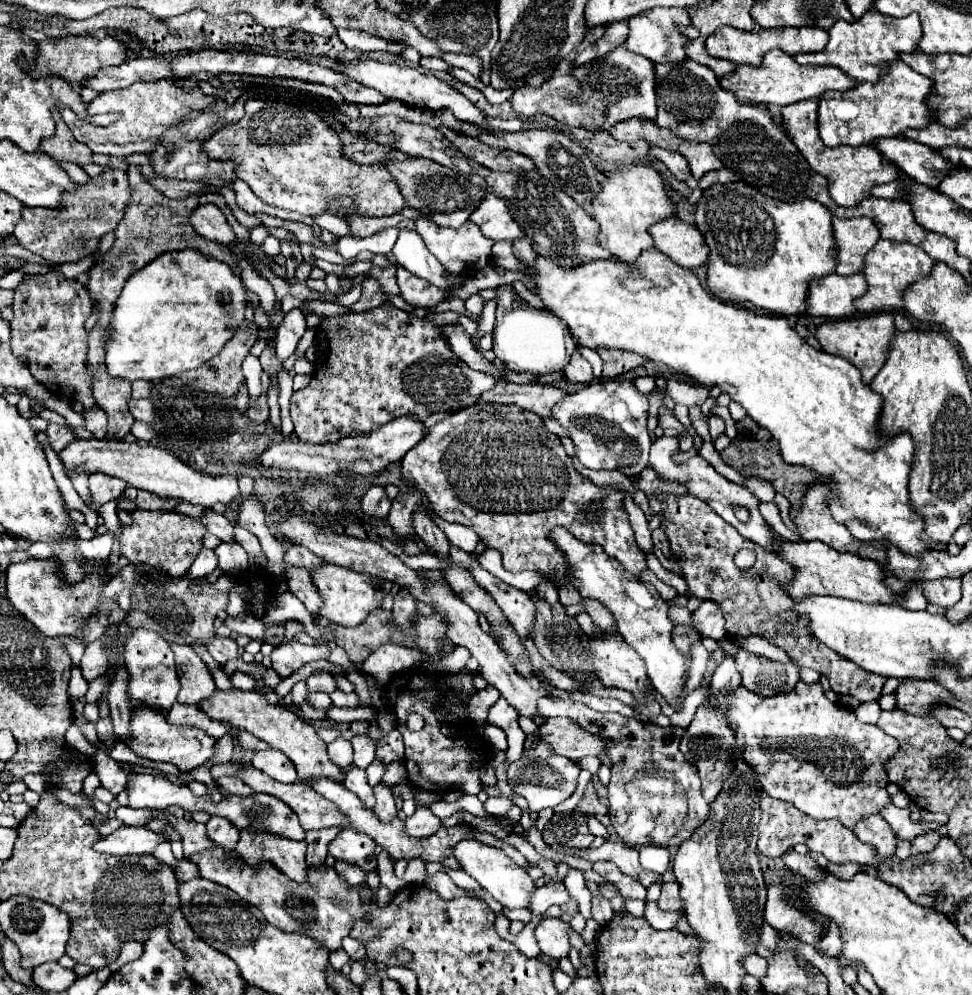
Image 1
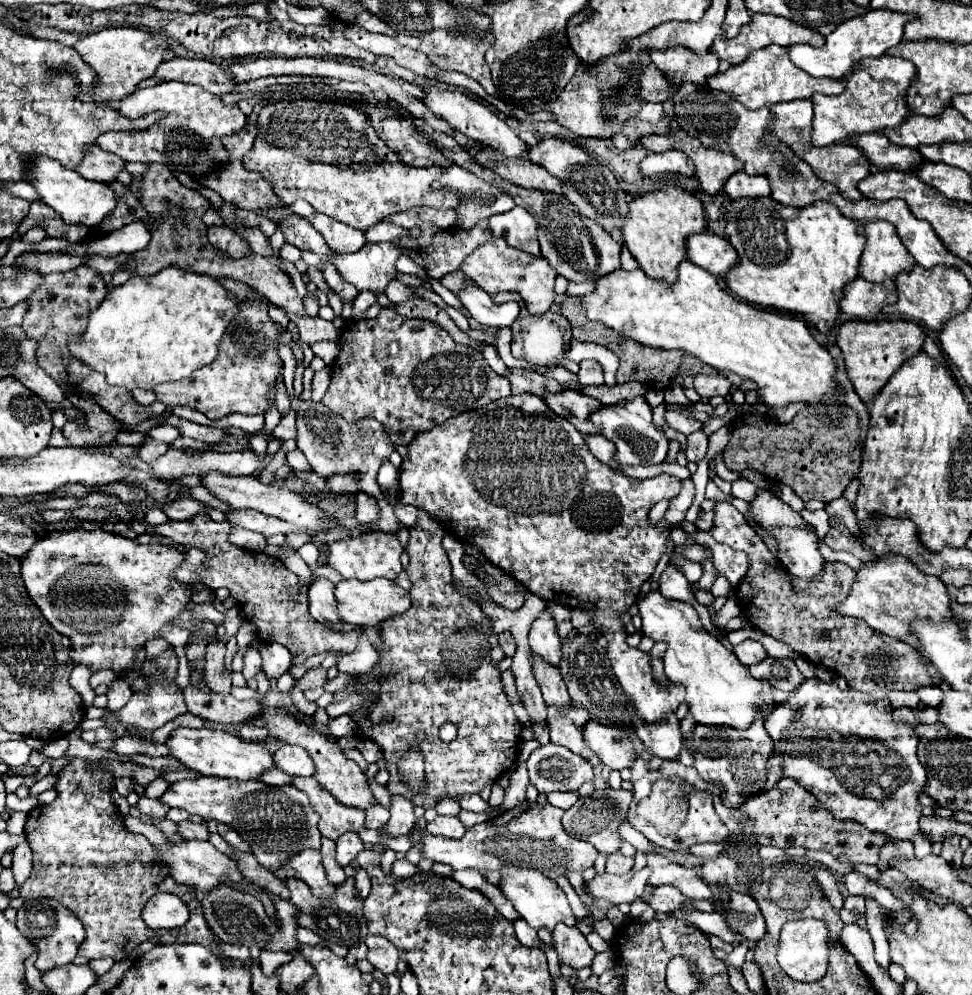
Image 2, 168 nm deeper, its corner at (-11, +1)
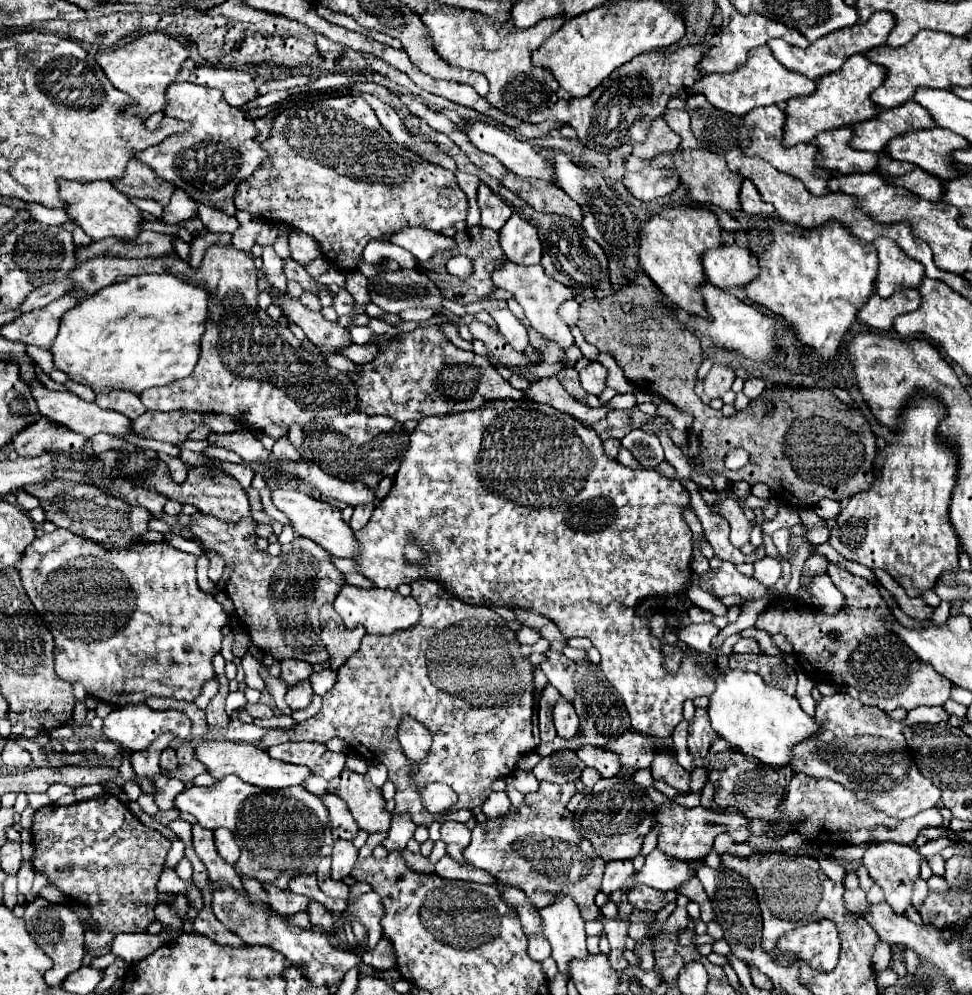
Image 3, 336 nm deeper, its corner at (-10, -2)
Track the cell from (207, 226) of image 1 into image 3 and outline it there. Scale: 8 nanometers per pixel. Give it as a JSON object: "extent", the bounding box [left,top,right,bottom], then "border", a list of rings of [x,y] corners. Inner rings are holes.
{"extent":[70,247,356,429],"border":[[[208,247],[202,259],[202,265],[198,269],[190,267],[178,257],[146,257],[146,259],[122,259],[122,257],[96,257],[80,263],[70,277],[76,281],[74,291],[80,295],[80,299],[92,295],[94,291],[106,287],[108,283],[114,283],[118,277],[130,277],[130,275],[142,275],[142,273],[174,273],[180,275],[182,281],[198,285],[206,289],[208,293],[208,319],[204,321],[204,335],[200,337],[200,355],[214,355],[214,363],[200,359],[198,365],[194,367],[192,375],[186,379],[178,379],[176,383],[164,385],[164,387],[152,387],[144,391],[144,405],[138,395],[132,395],[130,391],[116,391],[108,395],[98,395],[96,403],[104,409],[116,409],[124,413],[128,419],[138,419],[146,409],[152,411],[174,411],[174,409],[194,409],[194,411],[204,411],[204,413],[224,413],[234,417],[238,423],[244,423],[246,429],[264,429],[270,423],[276,425],[292,425],[298,423],[300,427],[320,423],[320,421],[330,421],[336,415],[346,415],[354,413],[356,409],[352,403],[356,403],[356,383],[332,367],[326,365],[326,359],[322,355],[310,355],[310,351],[292,335],[292,331],[278,321],[270,319],[264,309],[258,307],[258,271],[254,267],[254,261],[250,255],[228,247]]]}

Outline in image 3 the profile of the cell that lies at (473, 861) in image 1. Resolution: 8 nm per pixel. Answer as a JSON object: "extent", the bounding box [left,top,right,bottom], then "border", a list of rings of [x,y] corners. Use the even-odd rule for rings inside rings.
{"extent":[540,895,588,977],"border":[[[558,895],[552,905],[540,909],[540,917],[544,919],[542,933],[552,945],[552,957],[558,963],[558,971],[570,977],[572,959],[588,957],[580,909],[566,895]]]}

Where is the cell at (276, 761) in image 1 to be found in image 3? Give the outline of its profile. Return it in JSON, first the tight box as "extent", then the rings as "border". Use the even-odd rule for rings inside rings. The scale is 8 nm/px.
{"extent":[268,741,346,781],"border":[[[314,741],[282,743],[282,745],[268,749],[268,753],[272,759],[278,759],[278,761],[306,765],[312,769],[314,775],[320,775],[326,781],[340,775],[340,771],[344,769],[344,761],[346,761],[344,753],[332,753],[326,749],[326,745],[320,745]]]}

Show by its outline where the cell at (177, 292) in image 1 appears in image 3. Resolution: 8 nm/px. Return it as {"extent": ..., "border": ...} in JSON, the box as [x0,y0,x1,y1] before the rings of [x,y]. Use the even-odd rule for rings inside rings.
{"extent":[50,273,206,395],"border":[[[172,273],[128,277],[126,281],[102,287],[92,297],[84,297],[82,303],[62,315],[58,335],[50,347],[54,369],[64,371],[74,383],[88,385],[94,393],[126,389],[140,395],[148,387],[166,385],[192,373],[200,355],[200,335],[204,333],[204,325],[200,323],[204,323],[206,313],[206,291],[184,283]]]}

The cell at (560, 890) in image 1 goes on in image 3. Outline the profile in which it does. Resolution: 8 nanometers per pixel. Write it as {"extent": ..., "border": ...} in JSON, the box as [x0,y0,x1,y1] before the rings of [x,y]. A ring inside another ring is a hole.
{"extent":[636,849,696,891],"border":[[[654,849],[648,853],[648,859],[642,867],[642,871],[636,875],[636,883],[640,885],[650,885],[658,891],[678,891],[688,879],[692,879],[696,871],[684,863],[668,857],[666,853]]]}

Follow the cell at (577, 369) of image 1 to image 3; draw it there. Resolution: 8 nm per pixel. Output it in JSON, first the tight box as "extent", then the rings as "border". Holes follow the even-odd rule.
{"extent":[580,363,608,395],"border":[[[588,363],[580,371],[580,383],[584,391],[592,395],[600,395],[606,389],[606,377],[608,377],[608,371],[602,363]]]}

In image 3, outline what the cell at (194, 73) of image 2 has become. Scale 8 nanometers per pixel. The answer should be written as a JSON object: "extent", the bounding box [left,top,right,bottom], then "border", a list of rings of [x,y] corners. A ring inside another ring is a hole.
{"extent":[188,65,258,107],"border":[[[204,65],[196,67],[188,77],[188,81],[210,89],[212,87],[220,89],[224,93],[224,99],[234,107],[242,107],[258,97],[254,77],[242,69],[222,69],[222,67]]]}

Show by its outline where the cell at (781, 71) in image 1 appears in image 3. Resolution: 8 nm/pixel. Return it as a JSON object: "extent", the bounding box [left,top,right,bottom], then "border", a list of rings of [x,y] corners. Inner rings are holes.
{"extent":[686,47,816,115],"border":[[[758,47],[756,51],[752,51],[752,55],[748,57],[748,63],[744,63],[744,67],[736,69],[734,73],[728,75],[720,75],[720,73],[708,73],[704,77],[700,77],[696,81],[694,87],[686,89],[688,95],[698,95],[702,93],[708,103],[712,103],[714,107],[732,113],[732,115],[746,115],[748,111],[756,109],[756,107],[764,107],[764,105],[784,105],[790,97],[796,95],[810,95],[816,89],[816,83],[810,81],[808,77],[800,75],[800,73],[792,73],[788,71],[784,65],[780,65],[772,51],[768,51],[768,47]]]}

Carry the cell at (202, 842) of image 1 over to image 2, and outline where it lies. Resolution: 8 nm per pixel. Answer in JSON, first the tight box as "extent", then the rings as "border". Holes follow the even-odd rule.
{"extent":[231,848,289,898],"border":[[[231,848],[231,850],[235,856],[235,862],[237,862],[237,870],[245,876],[245,880],[249,880],[249,882],[257,884],[259,888],[265,888],[281,898],[289,896],[285,884],[279,878],[275,878],[267,868],[263,868],[251,852],[237,852],[237,848]]]}

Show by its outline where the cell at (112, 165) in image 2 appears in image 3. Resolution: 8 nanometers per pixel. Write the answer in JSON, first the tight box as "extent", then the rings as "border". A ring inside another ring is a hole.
{"extent":[112,159,174,207],"border":[[[132,159],[126,167],[126,173],[122,179],[112,181],[112,185],[128,195],[128,197],[140,197],[140,199],[154,199],[156,203],[160,203],[162,207],[168,205],[172,193],[174,193],[174,185],[160,179],[150,167],[146,167],[144,163],[140,163],[138,159]]]}

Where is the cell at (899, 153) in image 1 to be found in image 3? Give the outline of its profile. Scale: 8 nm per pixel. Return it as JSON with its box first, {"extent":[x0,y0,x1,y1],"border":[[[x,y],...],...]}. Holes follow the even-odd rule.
{"extent":[816,127,878,173],"border":[[[840,127],[840,131],[824,131],[816,135],[816,165],[836,173],[868,173],[878,165],[878,153],[858,151],[850,147],[852,129]]]}

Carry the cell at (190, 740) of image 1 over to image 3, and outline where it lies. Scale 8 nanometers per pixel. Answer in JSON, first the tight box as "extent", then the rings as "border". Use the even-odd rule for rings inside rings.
{"extent":[196,739,312,791],"border":[[[218,739],[200,741],[196,745],[196,757],[208,767],[208,773],[214,775],[216,779],[222,779],[226,775],[238,775],[242,781],[246,781],[250,785],[274,789],[274,791],[292,787],[292,785],[304,785],[304,781],[312,775],[312,771],[308,771],[308,767],[276,761],[264,749],[254,747],[250,743],[234,743],[234,741],[218,741]]]}

